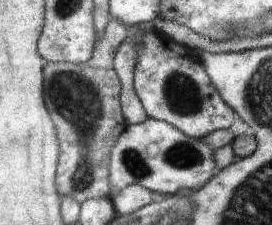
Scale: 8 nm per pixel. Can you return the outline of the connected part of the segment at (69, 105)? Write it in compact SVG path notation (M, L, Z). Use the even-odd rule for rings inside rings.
M109 19L96 52L88 62L50 62L50 66L46 66L46 102L50 102L50 114L54 114L58 138L62 138L68 154L68 164L62 164L62 174L58 174L58 190L80 202L112 194L110 154L118 138L131 125L126 122L121 106L120 79L112 62L114 51L130 33L120 20Z

